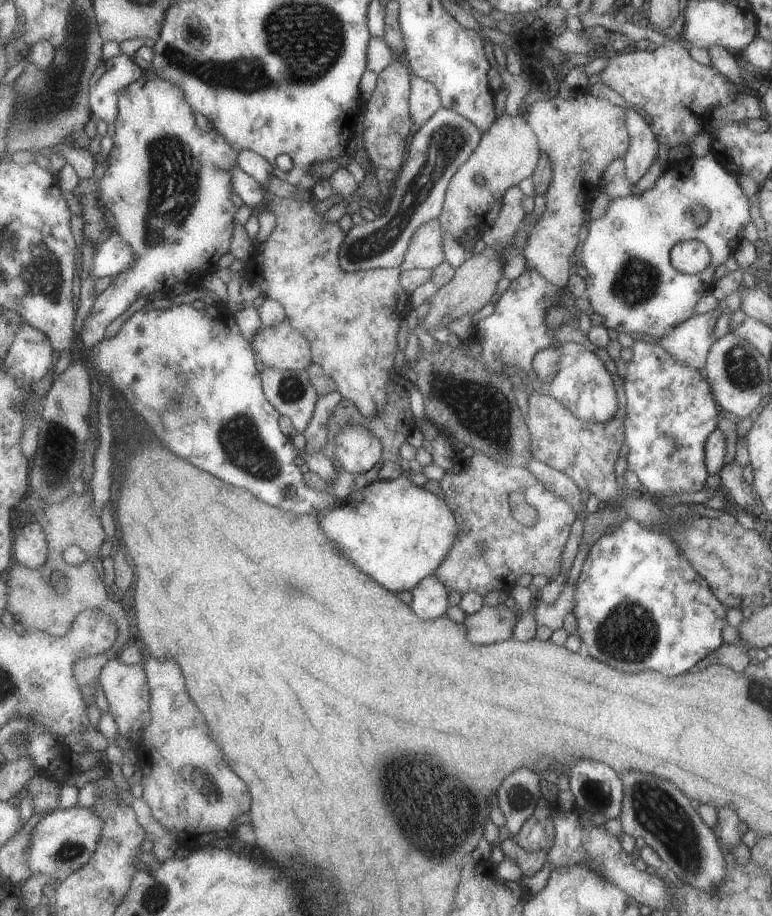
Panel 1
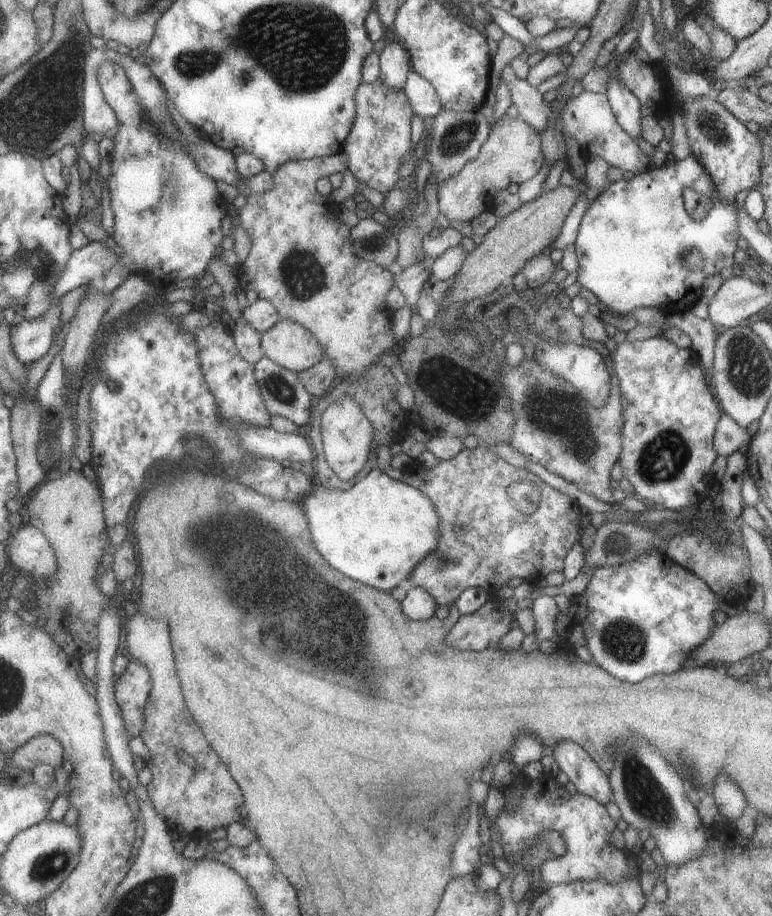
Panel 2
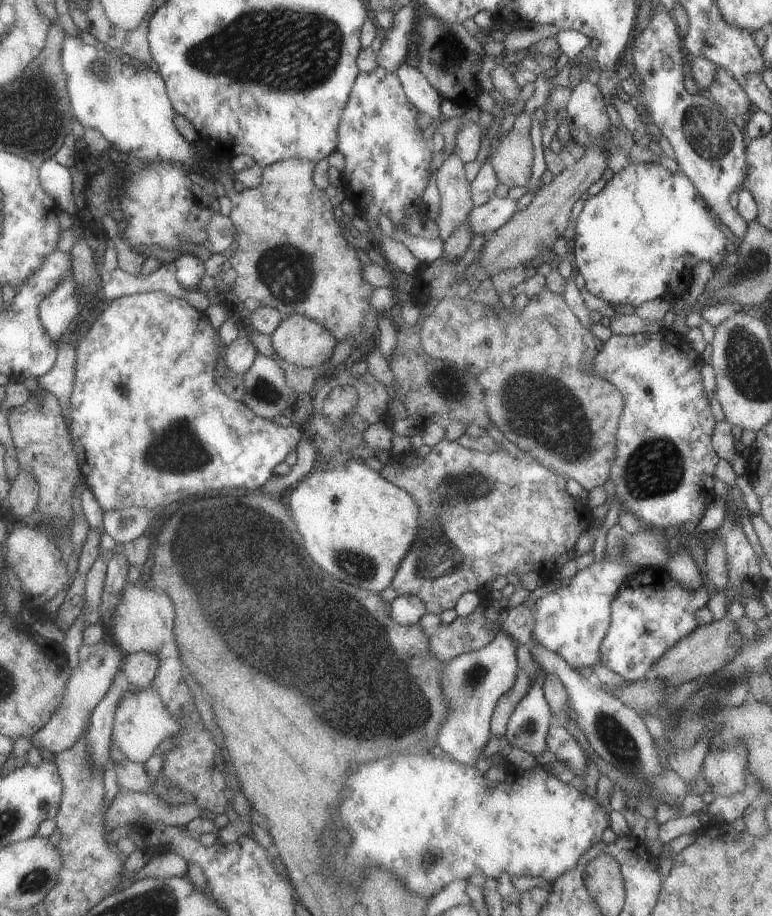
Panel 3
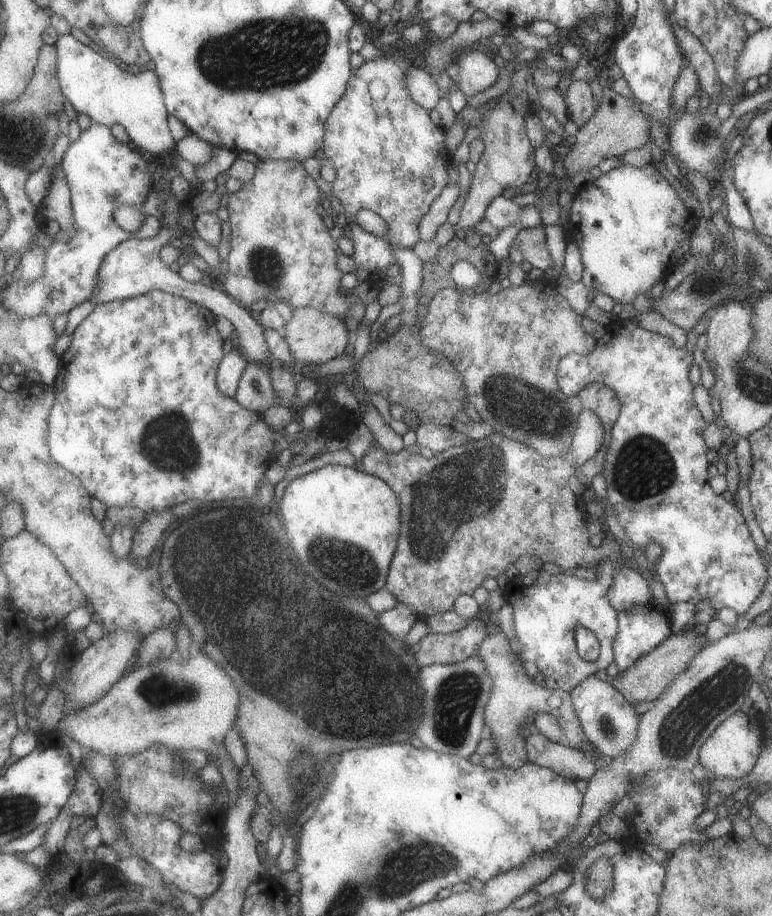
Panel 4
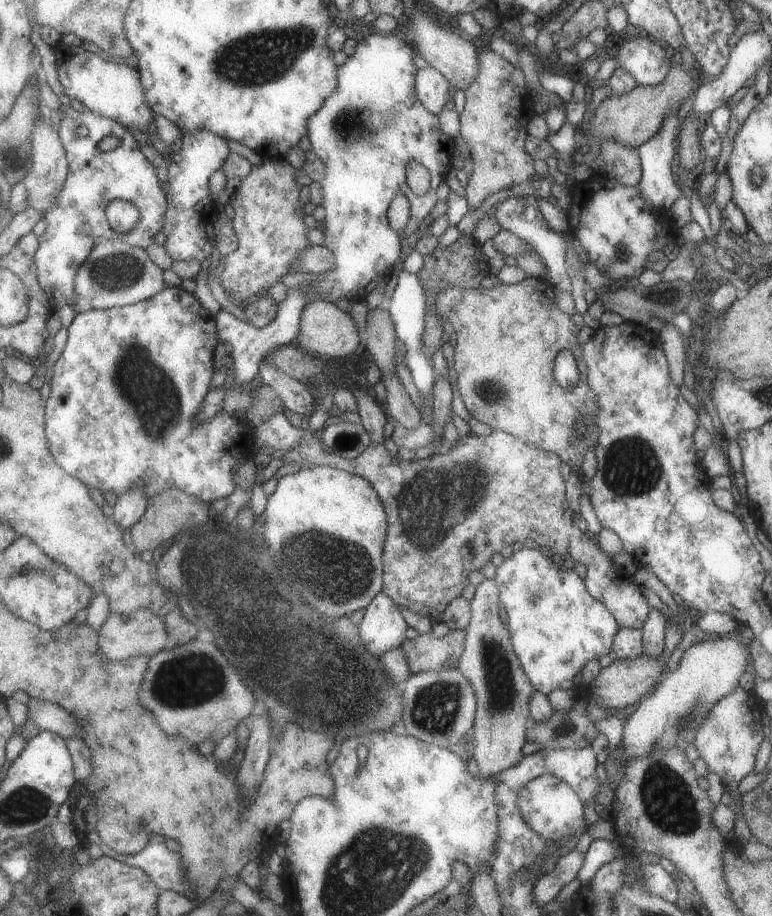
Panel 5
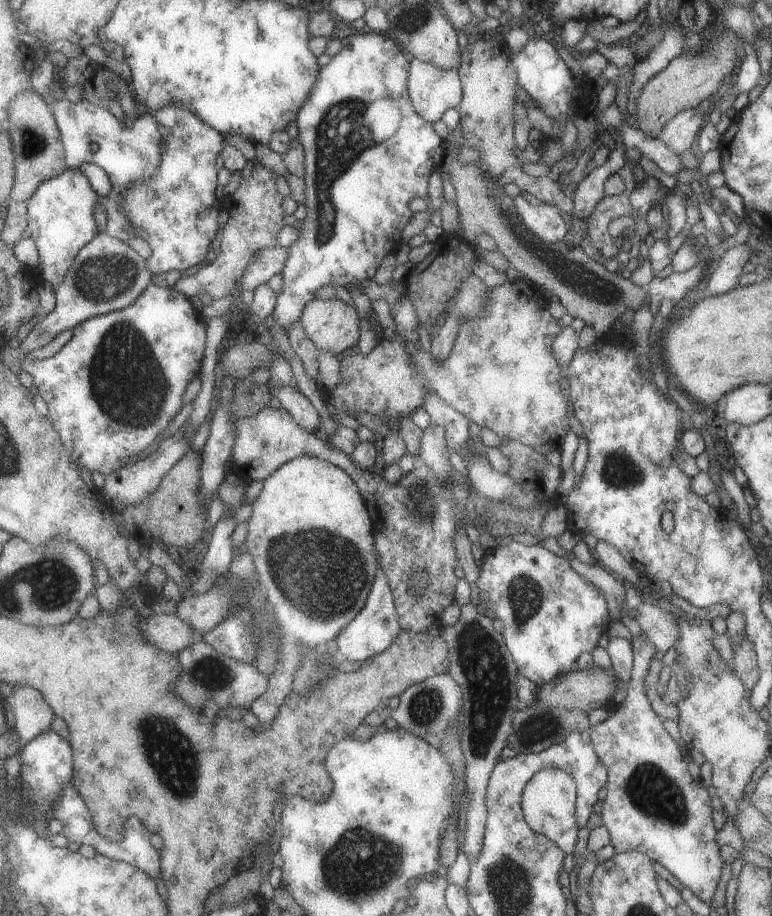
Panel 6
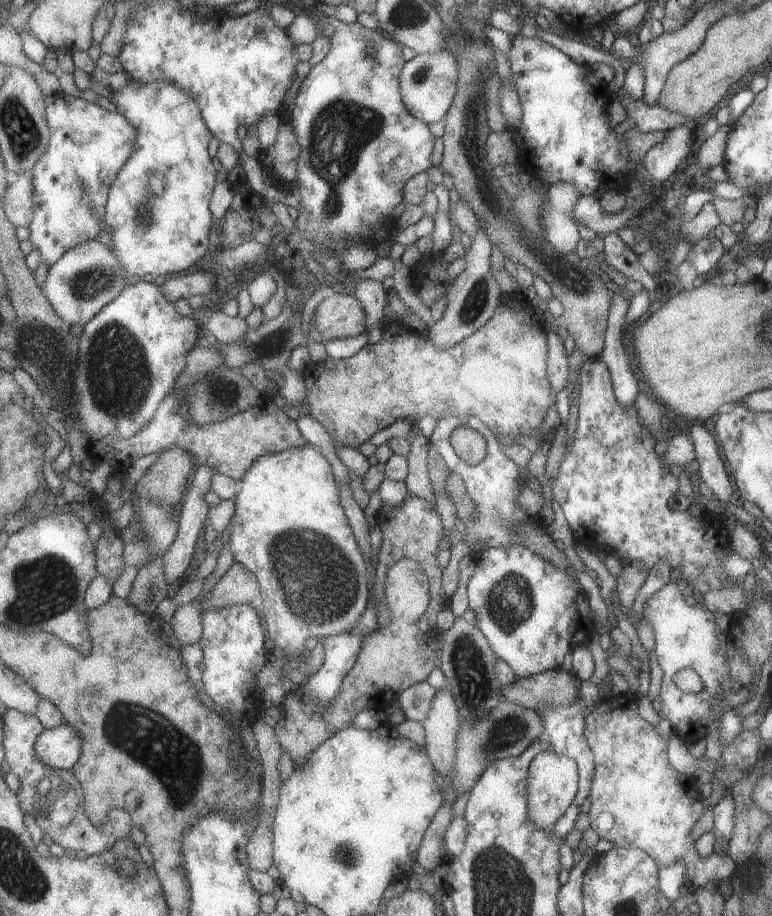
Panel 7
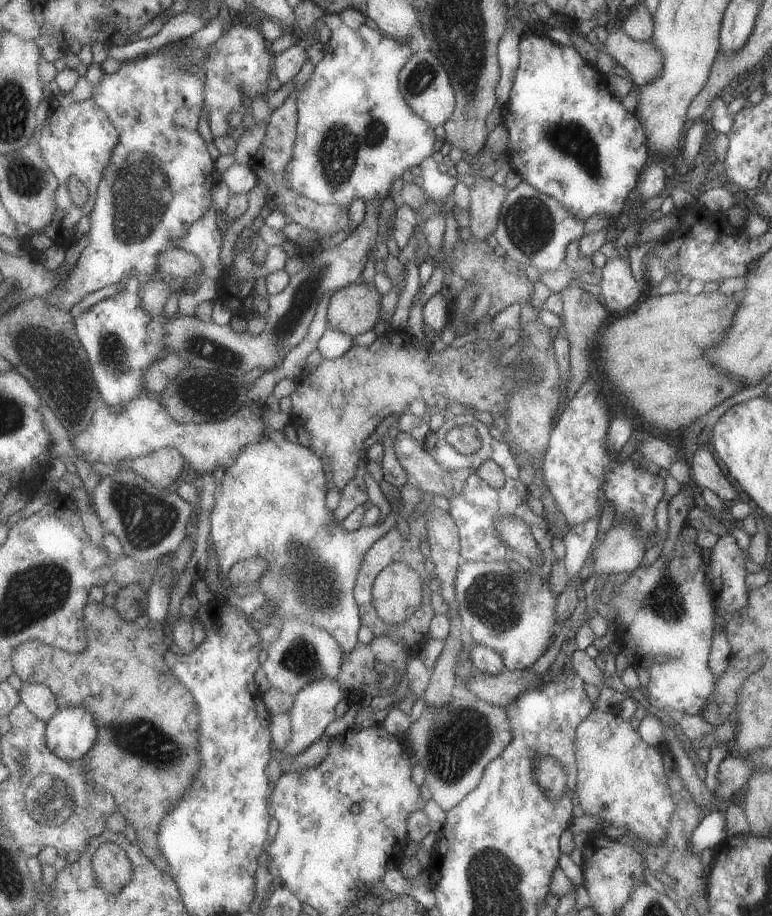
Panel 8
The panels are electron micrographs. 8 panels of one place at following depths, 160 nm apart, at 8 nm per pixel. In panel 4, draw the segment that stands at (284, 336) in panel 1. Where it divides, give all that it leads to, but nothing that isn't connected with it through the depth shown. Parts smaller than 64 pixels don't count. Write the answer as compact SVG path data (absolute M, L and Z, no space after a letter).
M300 307L293 309L292 319L286 324L286 337L283 339L288 344L294 361L301 361L304 364L330 362L344 355L347 346L353 342L349 338L349 330L341 318L337 318L329 312L317 310L317 308Z

